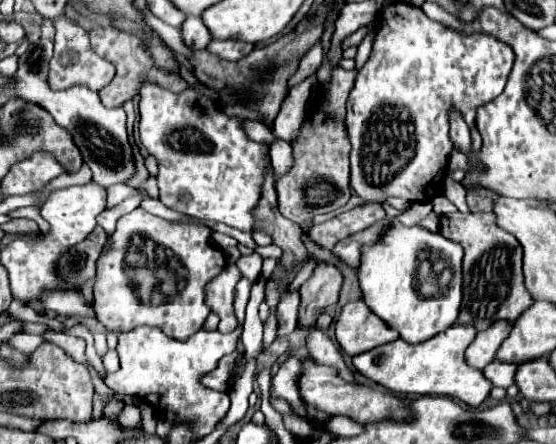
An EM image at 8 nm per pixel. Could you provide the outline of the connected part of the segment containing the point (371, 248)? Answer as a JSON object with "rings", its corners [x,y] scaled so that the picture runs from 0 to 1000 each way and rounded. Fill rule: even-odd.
{"rings":[[[700,493],[700,516],[685,529],[685,543],[678,543],[678,552],[656,552],[656,561],[649,565],[642,628],[653,655],[653,678],[700,736],[714,741],[718,755],[732,773],[768,768],[822,723],[822,705],[829,696],[829,660],[833,660],[829,651],[831,583],[829,552],[797,534],[793,525],[775,525],[761,516],[757,507],[746,507],[746,511],[714,507],[714,498]],[[754,561],[779,561],[793,577],[791,583],[811,592],[817,610],[815,633],[800,664],[764,673],[750,660],[750,651],[743,651],[743,615],[750,610],[750,565]]]}

